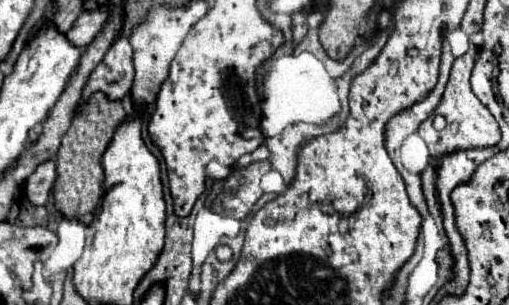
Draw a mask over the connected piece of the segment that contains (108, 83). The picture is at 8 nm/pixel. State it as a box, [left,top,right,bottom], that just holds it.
[82,37,134,101]

